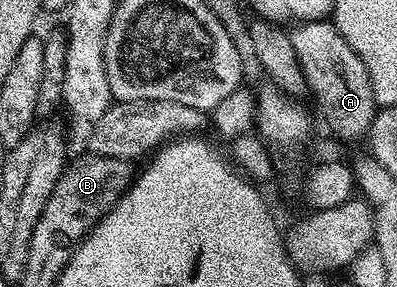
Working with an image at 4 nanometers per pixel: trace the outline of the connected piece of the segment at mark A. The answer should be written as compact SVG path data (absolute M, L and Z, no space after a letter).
M330 19L305 20L296 23L290 29L290 34L293 42L293 54L297 54L297 62L301 62L301 74L306 91L309 96L311 92L320 114L323 115L324 122L331 127L330 135L342 142L362 141L370 130L370 124L377 111L373 86L369 82L369 70L365 70L365 62L361 62L361 58L355 53L353 46L349 46L349 42L345 42L345 38Z

